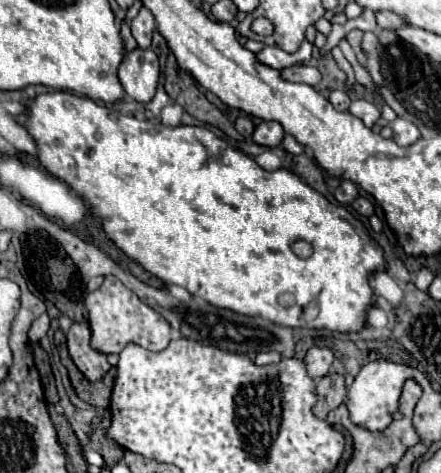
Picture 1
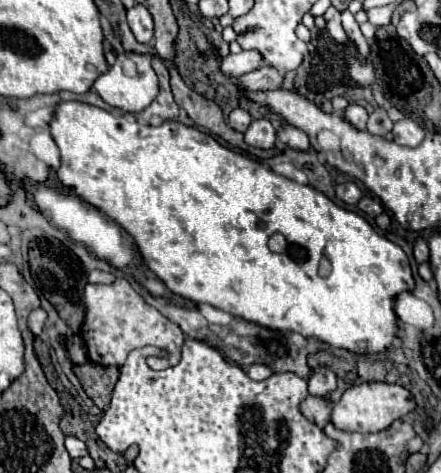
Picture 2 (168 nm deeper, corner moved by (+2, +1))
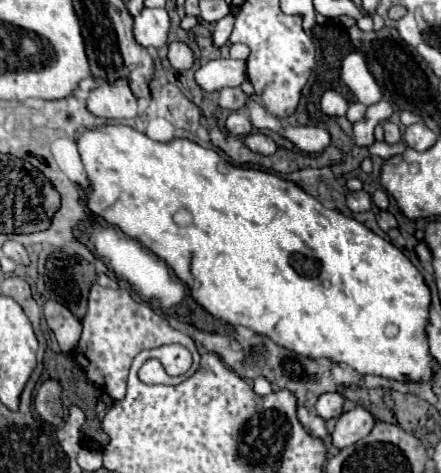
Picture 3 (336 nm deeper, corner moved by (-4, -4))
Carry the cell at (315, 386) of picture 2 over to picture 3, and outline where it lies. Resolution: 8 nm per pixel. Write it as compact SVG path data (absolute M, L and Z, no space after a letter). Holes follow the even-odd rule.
M324 393L316 401L316 415L320 415L324 421L338 419L342 415L342 403L344 397L340 393Z

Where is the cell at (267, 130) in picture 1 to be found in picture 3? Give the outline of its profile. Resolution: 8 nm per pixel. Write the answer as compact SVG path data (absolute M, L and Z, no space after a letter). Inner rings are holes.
M262 133L246 135L246 137L244 137L244 143L246 143L246 147L248 147L250 151L260 153L260 155L272 155L272 153L276 151L276 143L274 143L270 137L262 135Z

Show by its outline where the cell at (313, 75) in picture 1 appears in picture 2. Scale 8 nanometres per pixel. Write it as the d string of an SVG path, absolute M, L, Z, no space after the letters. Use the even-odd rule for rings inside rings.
M268 64L238 78L238 86L250 88L250 90L276 90L282 86L282 82L284 82L284 76L278 74L278 70L274 70Z

